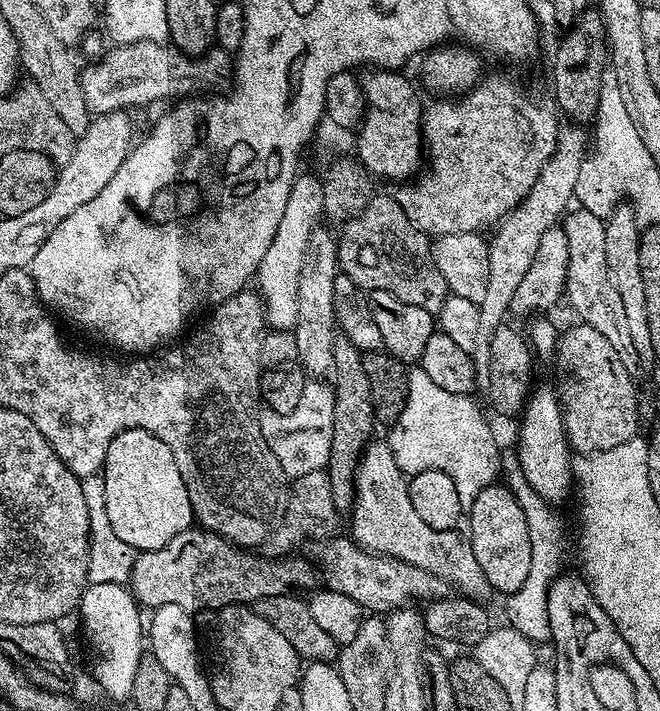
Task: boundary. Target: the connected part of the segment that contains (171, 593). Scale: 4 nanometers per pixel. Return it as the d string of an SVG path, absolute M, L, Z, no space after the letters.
M193 526L170 538L170 542L166 542L166 546L157 552L137 555L132 567L130 591L145 609L182 606L182 610L199 614L217 608L252 606L267 596L308 594L321 587L321 573L311 559L303 560L296 556L300 554L284 554L281 560L271 560L268 556L256 554L216 532Z

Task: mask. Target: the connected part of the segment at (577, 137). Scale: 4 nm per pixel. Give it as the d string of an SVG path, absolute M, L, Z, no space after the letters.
M570 124L561 127L555 152L542 168L542 173L531 187L530 194L520 203L520 206L504 216L496 226L496 235L490 238L488 248L490 278L487 279L486 297L482 298L479 305L480 331L478 332L478 335L488 338L489 345L494 340L495 331L503 327L506 314L509 315L514 290L526 276L527 270L530 270L543 234L561 221L567 213L568 204L571 205L575 199L578 173L590 144L589 135L587 138L585 132L587 132L585 129L575 128Z

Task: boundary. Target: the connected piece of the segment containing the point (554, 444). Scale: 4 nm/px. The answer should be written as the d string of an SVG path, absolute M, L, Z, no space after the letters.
M551 387L539 388L529 395L528 403L524 405L522 419L519 421L518 451L528 482L544 500L556 504L556 501L567 498L568 491L573 491L574 452L564 431L564 411L560 408L560 397Z

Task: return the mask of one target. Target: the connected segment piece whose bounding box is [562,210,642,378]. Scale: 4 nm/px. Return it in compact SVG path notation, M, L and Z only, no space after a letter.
M576 210L573 216L572 214L573 212L562 224L570 246L570 266L564 287L566 300L572 303L573 310L580 315L577 317L583 323L594 326L594 330L598 330L598 334L603 334L610 346L618 350L618 358L622 358L622 366L626 366L631 376L639 377L639 372L642 371L640 355L638 350L634 350L634 338L630 338L626 310L622 306L618 286L614 286L610 278L610 266L606 266L605 221L594 212Z

